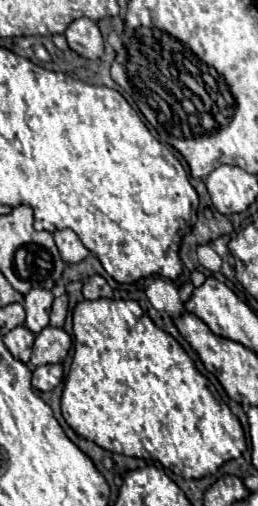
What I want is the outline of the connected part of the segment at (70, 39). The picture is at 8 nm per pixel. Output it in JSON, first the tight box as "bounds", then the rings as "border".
{"bounds":[65,18,103,58],"border":[[[77,18],[65,30],[67,44],[73,52],[85,58],[99,58],[103,54],[103,38],[97,24],[89,18]]]}

